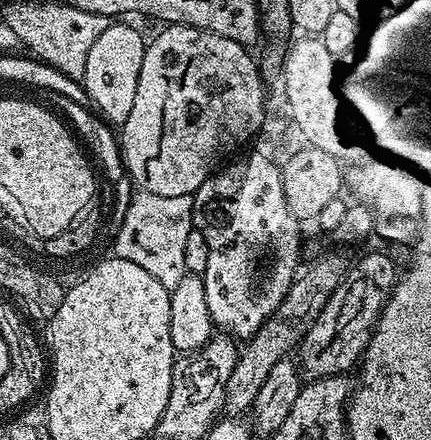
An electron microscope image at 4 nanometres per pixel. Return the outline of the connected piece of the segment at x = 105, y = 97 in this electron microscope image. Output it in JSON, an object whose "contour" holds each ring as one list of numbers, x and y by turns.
{"contour":[[112,22,94,42,85,64,82,84,90,96,91,103,107,123,122,126,130,116,137,93,138,75,141,73,142,58,147,48,145,37,128,22]]}

